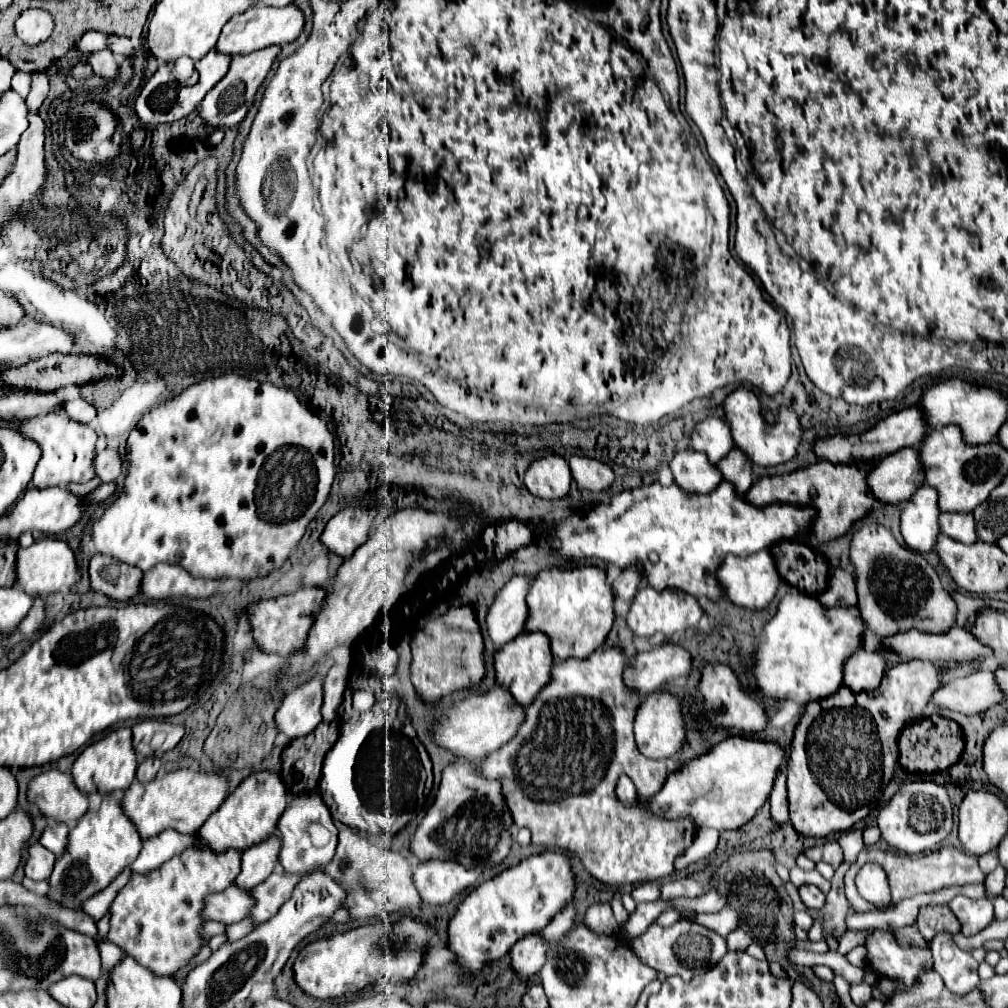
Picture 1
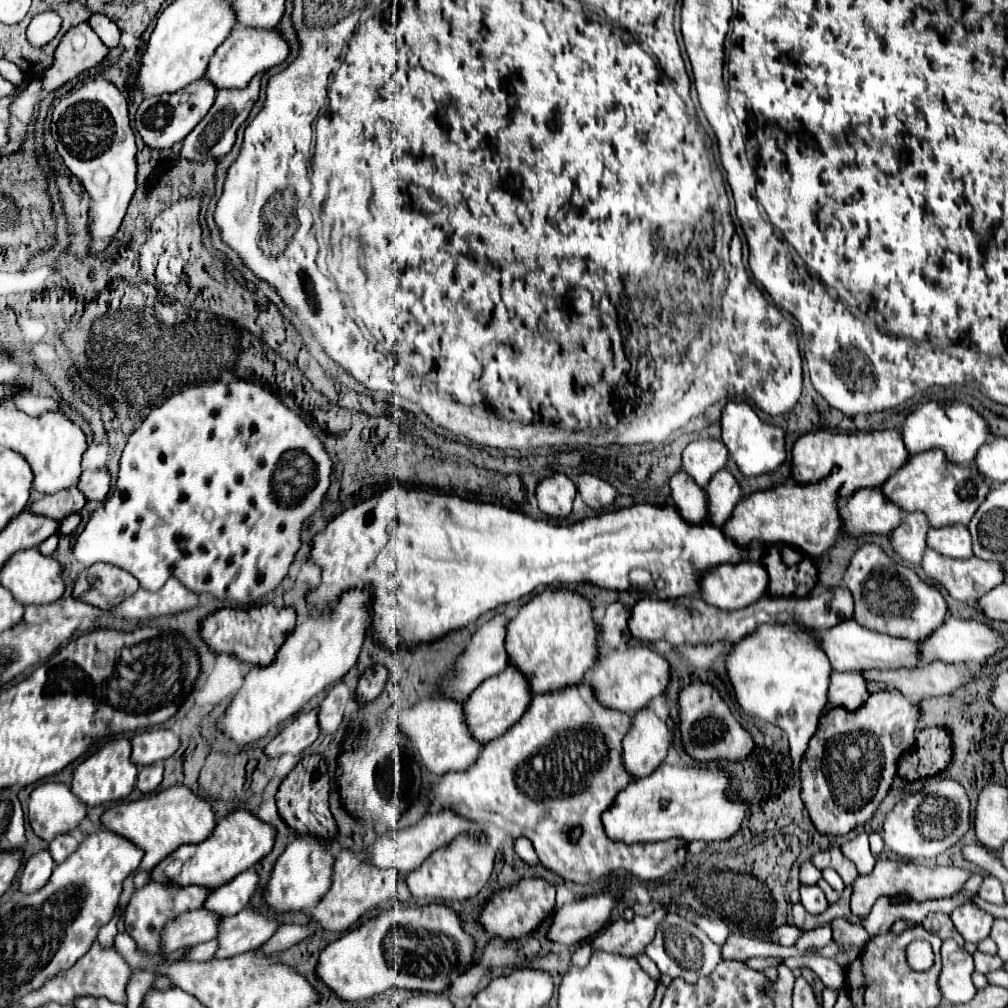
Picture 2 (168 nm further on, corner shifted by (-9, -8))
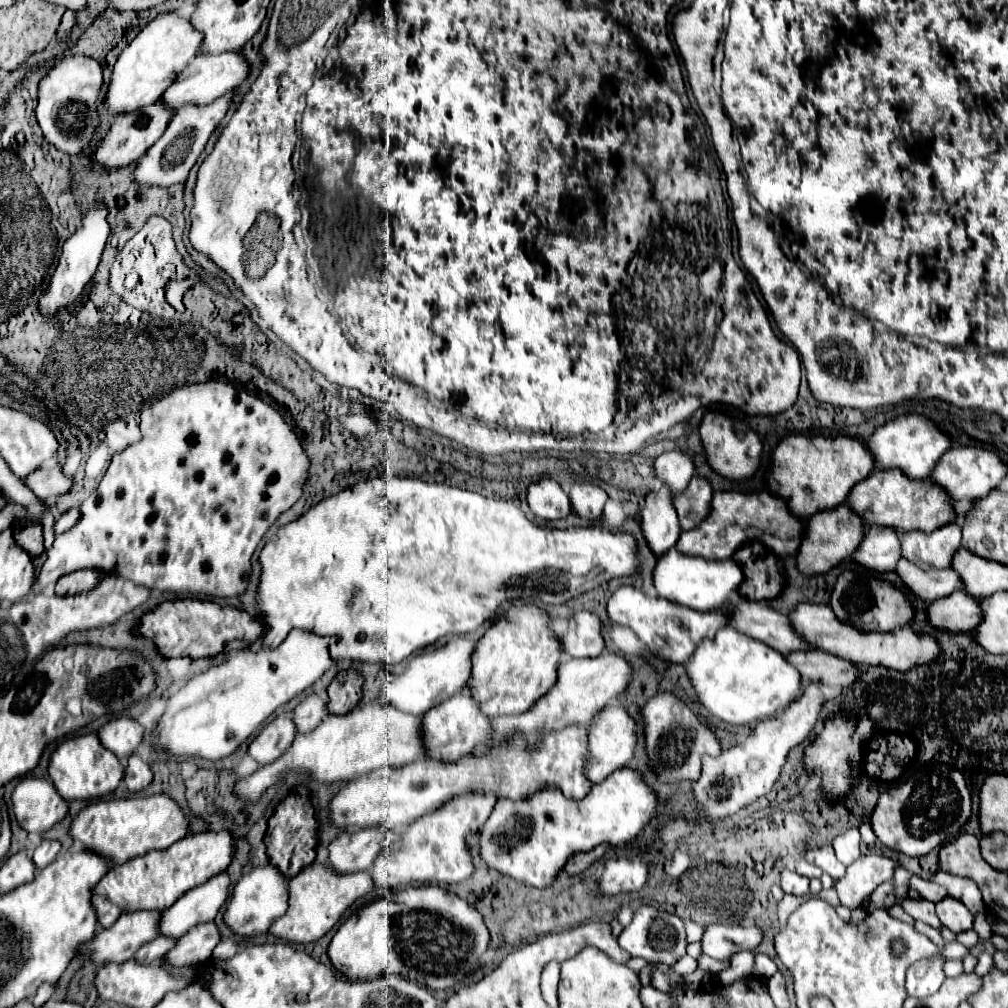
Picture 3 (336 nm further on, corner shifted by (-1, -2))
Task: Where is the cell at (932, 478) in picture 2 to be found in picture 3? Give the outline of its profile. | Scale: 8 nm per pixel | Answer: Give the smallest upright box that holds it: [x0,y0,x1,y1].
[846,469,958,533]

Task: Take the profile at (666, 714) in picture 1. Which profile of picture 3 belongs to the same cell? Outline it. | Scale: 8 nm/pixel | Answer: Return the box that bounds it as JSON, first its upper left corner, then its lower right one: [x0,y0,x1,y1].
[586,701,640,785]

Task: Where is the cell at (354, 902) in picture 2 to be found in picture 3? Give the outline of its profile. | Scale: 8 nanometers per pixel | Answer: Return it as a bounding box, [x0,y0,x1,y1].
[270,861,374,943]

